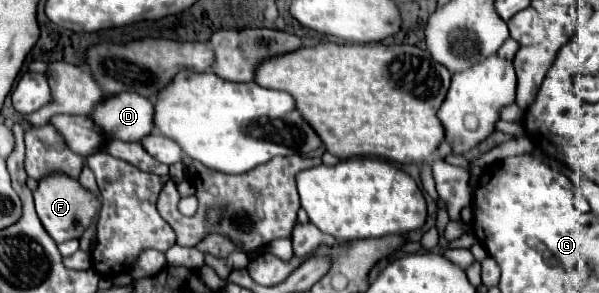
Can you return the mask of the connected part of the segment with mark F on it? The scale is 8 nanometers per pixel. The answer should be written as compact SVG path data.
M51 174L43 178L39 182L39 188L33 192L33 198L35 198L37 216L43 228L57 244L71 240L71 238L81 238L81 234L89 228L89 224L101 210L101 202L89 190L85 190L79 184L79 180L73 180L65 174Z

